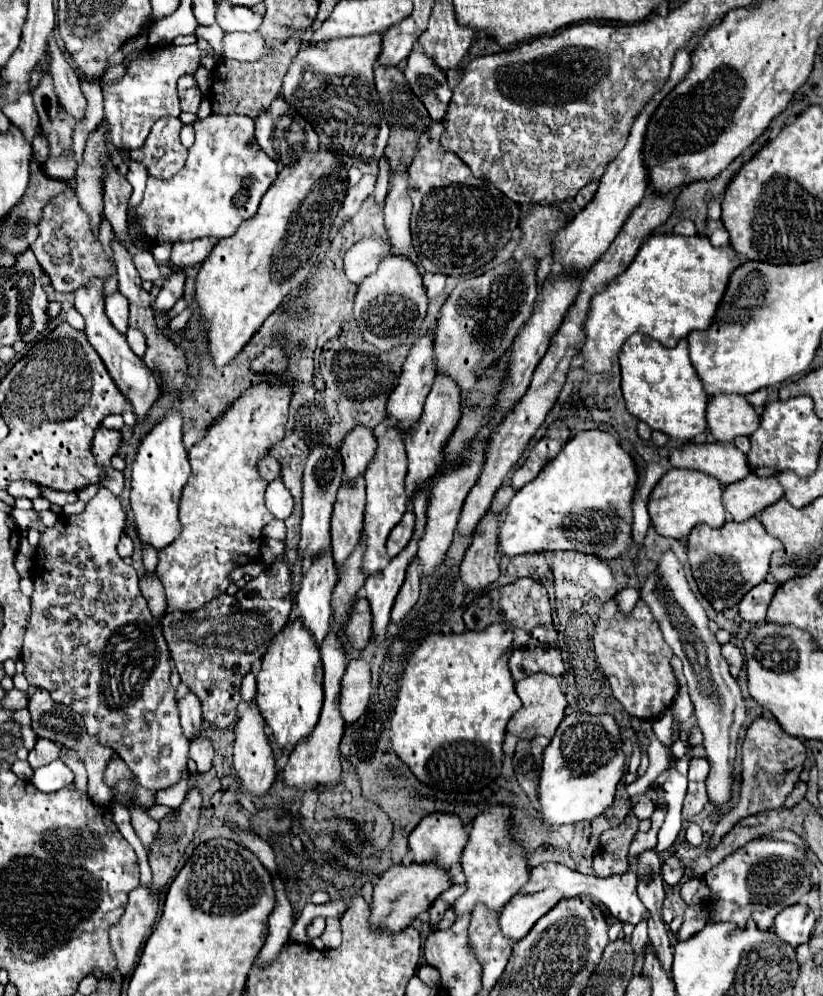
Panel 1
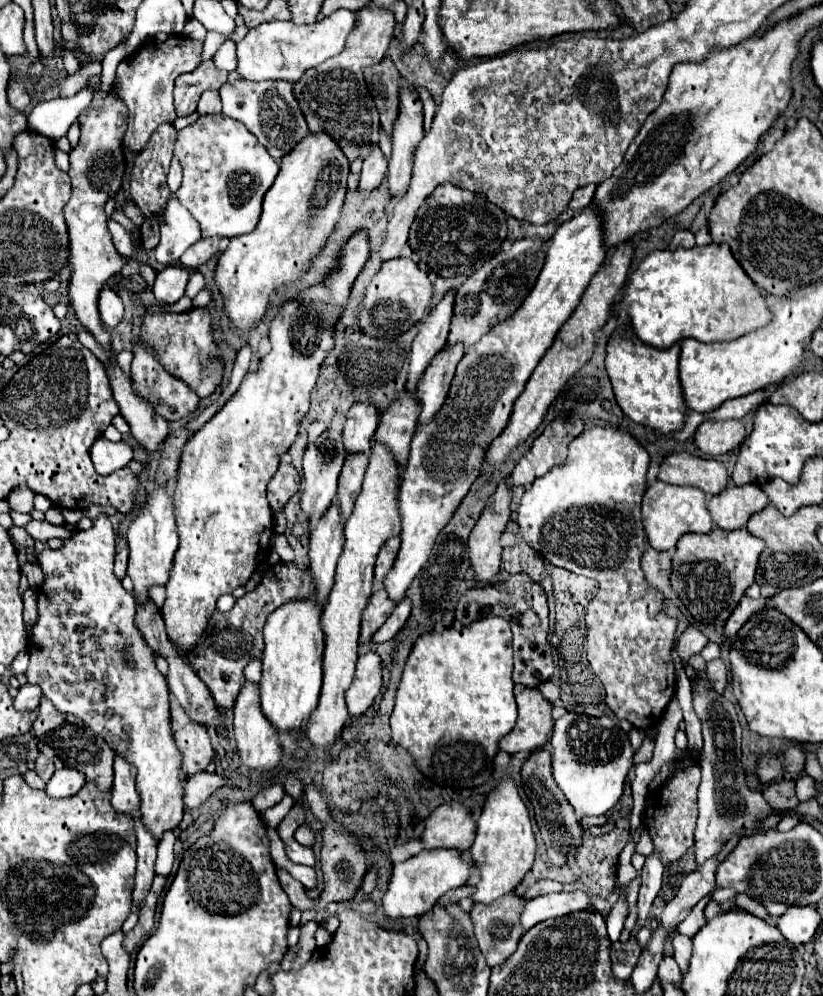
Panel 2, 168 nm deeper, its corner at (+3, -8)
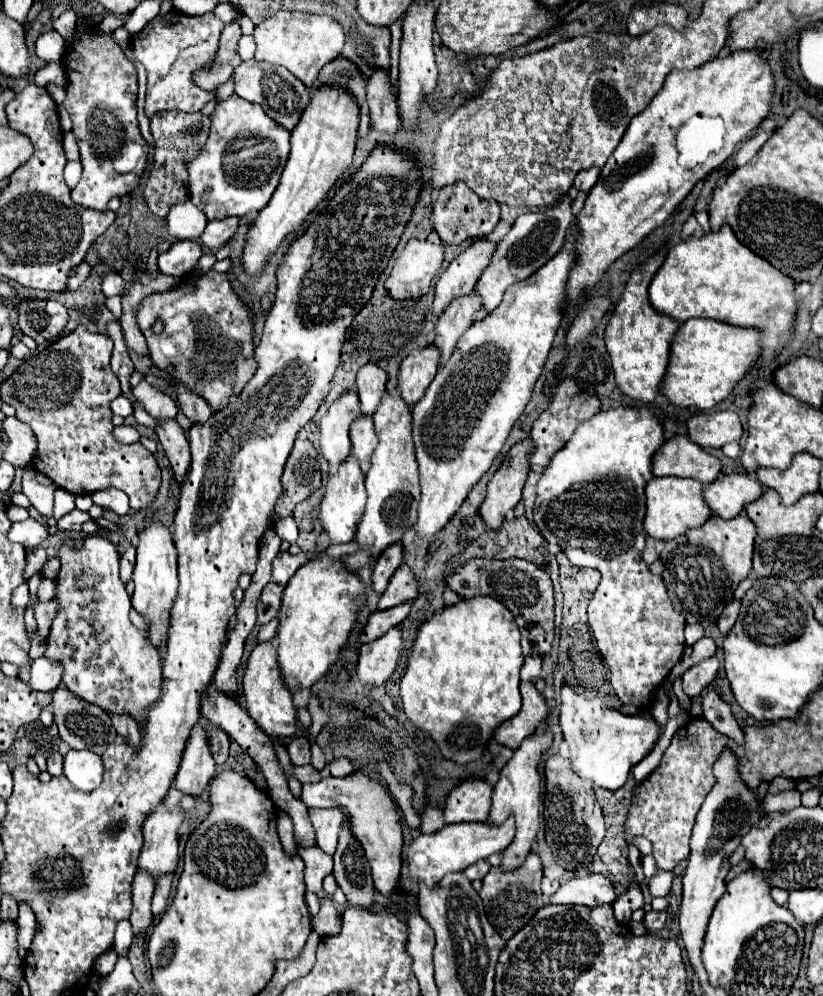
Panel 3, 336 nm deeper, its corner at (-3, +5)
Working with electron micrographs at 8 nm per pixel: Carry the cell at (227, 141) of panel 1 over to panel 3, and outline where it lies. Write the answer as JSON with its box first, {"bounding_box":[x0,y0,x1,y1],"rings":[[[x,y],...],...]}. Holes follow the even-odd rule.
{"bounding_box":[186,95,290,221],"rings":[[[238,95],[218,103],[210,115],[210,123],[212,127],[204,147],[186,163],[190,175],[190,199],[200,205],[210,221],[262,211],[268,205],[288,159],[290,133],[256,107],[256,103],[248,103]],[[224,159],[228,159],[228,179]]]}

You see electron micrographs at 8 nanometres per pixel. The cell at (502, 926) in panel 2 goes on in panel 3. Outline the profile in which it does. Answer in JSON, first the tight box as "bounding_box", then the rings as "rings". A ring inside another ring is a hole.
{"bounding_box":[480,853,544,941],"rings":[[[530,853],[528,859],[522,863],[522,867],[518,867],[516,871],[502,873],[498,867],[492,867],[490,873],[484,877],[480,897],[484,901],[488,921],[504,941],[512,939],[512,935],[518,933],[536,915],[536,911],[544,907],[540,879],[542,879],[542,863],[536,853]]]}

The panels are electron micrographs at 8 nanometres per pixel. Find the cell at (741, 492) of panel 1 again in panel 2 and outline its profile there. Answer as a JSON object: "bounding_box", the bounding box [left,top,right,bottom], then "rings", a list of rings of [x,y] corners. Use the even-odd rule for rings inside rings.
{"bounding_box":[706,484,768,530],"rings":[[[756,484],[728,486],[720,494],[712,496],[706,504],[714,524],[722,530],[738,530],[746,526],[746,520],[766,508],[768,498]]]}

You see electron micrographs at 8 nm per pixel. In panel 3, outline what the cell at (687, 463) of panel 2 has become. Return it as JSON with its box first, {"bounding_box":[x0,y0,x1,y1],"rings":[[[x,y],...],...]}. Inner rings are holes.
{"bounding_box":[652,435,722,485],"rings":[[[676,435],[668,439],[656,453],[652,461],[652,473],[656,477],[692,477],[704,485],[718,479],[722,463],[718,457],[706,453],[700,445],[692,443],[688,435]]]}

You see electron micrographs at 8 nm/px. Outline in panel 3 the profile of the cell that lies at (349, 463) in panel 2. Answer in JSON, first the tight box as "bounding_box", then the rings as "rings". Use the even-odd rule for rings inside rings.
{"bounding_box":[350,417,378,473],"rings":[[[358,417],[350,425],[350,441],[352,441],[352,455],[358,459],[360,469],[368,473],[370,457],[378,445],[378,437],[374,433],[372,417]]]}

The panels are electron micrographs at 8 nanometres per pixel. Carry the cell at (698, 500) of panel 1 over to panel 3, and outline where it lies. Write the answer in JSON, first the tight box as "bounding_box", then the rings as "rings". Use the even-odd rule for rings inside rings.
{"bounding_box":[644,477,710,541],"rings":[[[652,477],[646,485],[646,519],[644,529],[650,537],[668,541],[672,537],[682,535],[688,527],[700,527],[710,517],[710,507],[702,497],[704,485],[696,479],[682,477]]]}

